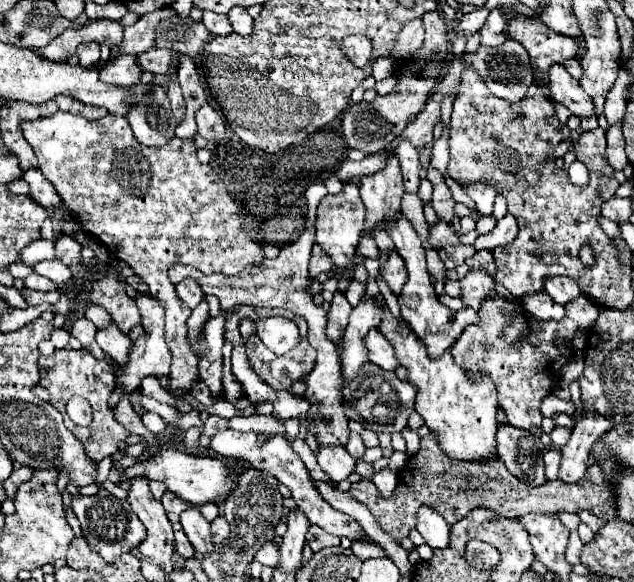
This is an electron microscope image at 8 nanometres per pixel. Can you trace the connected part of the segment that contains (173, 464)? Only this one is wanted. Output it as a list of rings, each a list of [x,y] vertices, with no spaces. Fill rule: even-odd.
[[[159,448],[149,462],[137,462],[129,468],[111,468],[109,472],[109,480],[119,486],[123,480],[131,480],[131,478],[147,478],[147,480],[161,480],[165,482],[167,490],[177,494],[179,498],[183,498],[185,502],[193,504],[193,506],[201,506],[207,502],[213,504],[223,504],[225,498],[233,492],[235,488],[235,474],[231,472],[231,468],[221,462],[219,458],[201,458],[195,454],[187,454],[175,448]]]

